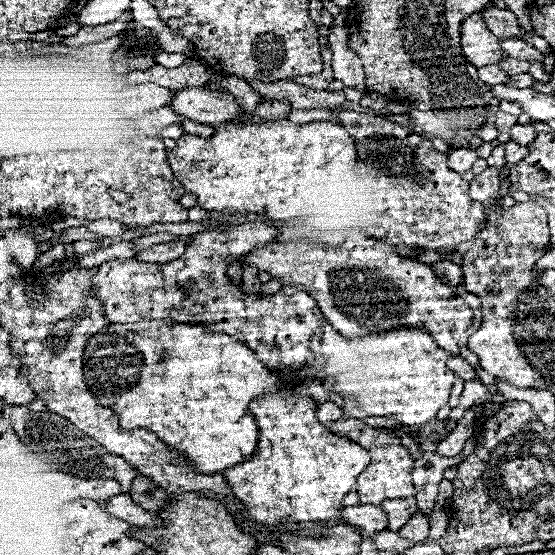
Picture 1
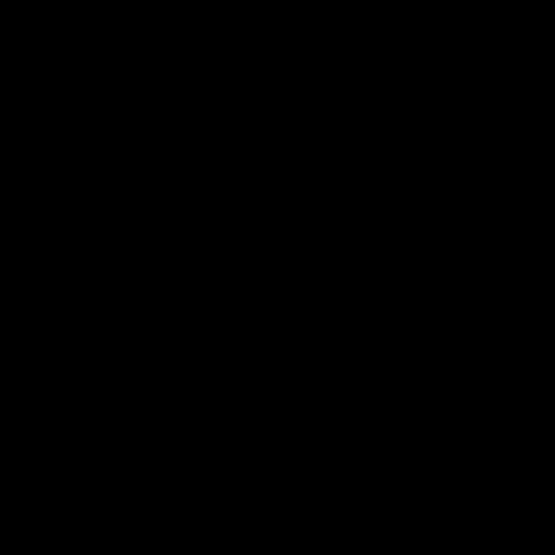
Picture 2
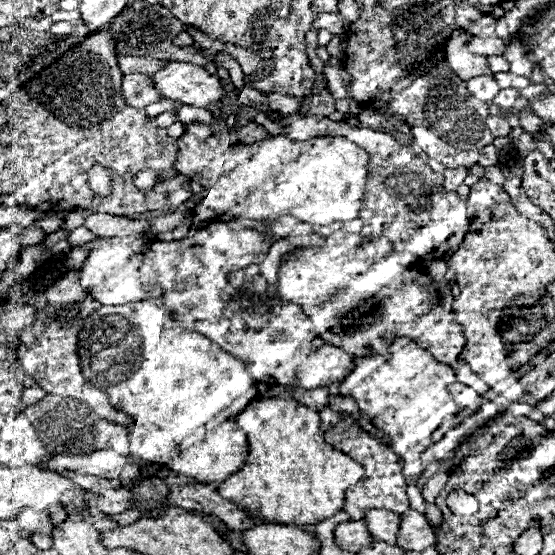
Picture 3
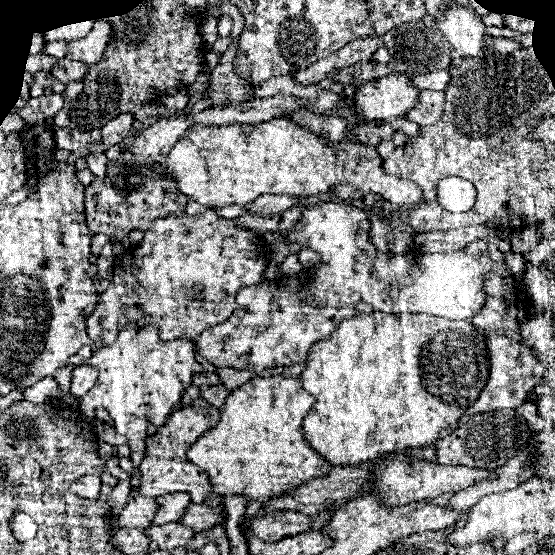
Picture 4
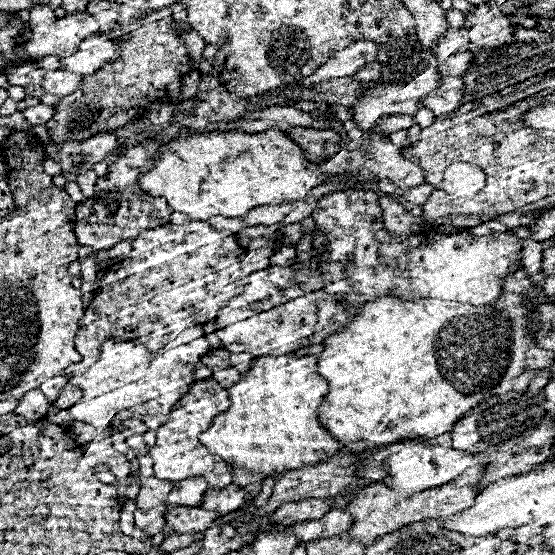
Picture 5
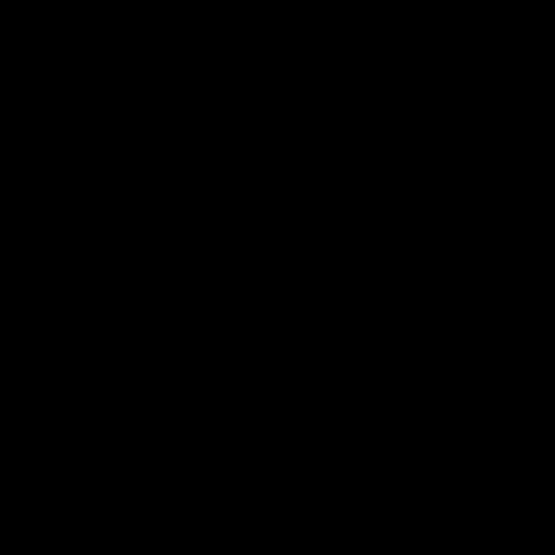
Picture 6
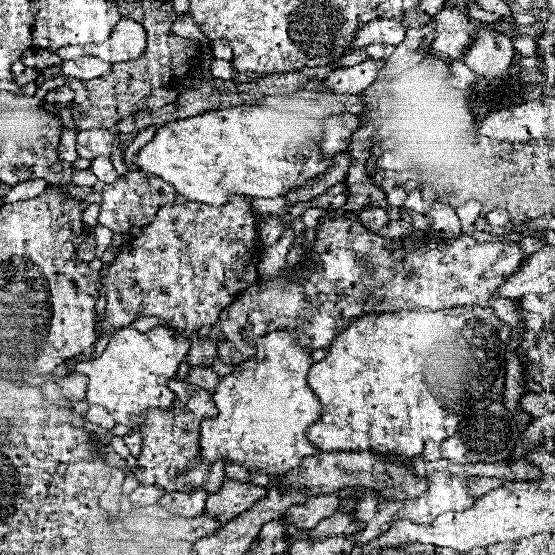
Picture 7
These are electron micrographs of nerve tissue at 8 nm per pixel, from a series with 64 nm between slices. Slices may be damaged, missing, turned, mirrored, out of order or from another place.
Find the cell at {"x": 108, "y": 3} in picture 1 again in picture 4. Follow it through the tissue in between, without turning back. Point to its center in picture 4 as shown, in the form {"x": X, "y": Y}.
{"x": 464, "y": 28}

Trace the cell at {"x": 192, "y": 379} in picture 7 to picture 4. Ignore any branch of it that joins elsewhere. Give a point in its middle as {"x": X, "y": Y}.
{"x": 217, "y": 395}

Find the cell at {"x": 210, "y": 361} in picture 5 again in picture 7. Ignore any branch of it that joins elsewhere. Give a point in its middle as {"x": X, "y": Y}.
{"x": 203, "y": 352}

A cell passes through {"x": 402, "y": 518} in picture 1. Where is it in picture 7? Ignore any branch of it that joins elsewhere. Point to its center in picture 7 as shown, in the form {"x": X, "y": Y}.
{"x": 187, "y": 505}

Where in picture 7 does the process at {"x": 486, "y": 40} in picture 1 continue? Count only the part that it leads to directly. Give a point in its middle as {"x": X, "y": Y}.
{"x": 129, "y": 41}

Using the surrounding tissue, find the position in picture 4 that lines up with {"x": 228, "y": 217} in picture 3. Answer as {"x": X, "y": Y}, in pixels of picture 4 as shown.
{"x": 320, "y": 201}

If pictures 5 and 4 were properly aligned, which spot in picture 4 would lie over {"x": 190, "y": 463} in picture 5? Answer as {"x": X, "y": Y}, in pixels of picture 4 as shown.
{"x": 177, "y": 477}

